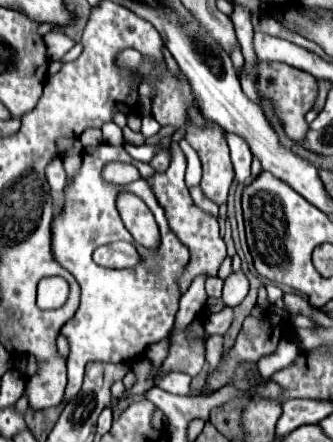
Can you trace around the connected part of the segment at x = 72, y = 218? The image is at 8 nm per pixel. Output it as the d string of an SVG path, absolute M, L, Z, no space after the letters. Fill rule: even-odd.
M100 143L96 147L84 147L82 165L64 189L64 207L52 221L52 255L78 281L80 305L74 317L60 329L60 333L68 339L70 345L68 385L62 405L66 405L80 391L84 365L88 361L130 363L142 357L148 345L164 339L172 329L174 315L180 303L180 291L176 287L176 281L184 271L184 265L188 263L188 249L170 231L162 207L158 205L156 197L152 197L152 189L148 189L146 183L150 175L154 175L154 169L148 163L132 159L122 145ZM114 161L134 165L140 171L140 179L122 187L106 183L102 179L102 169L104 165ZM120 189L142 197L144 203L150 207L160 227L160 247L158 251L142 249L140 267L106 269L96 265L92 259L92 253L96 247L100 247L100 241L132 241L132 235L120 221L114 203Z

